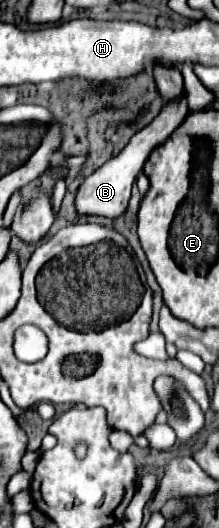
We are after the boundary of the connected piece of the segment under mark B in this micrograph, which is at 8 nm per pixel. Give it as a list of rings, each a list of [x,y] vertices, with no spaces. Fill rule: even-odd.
[[[179,96],[175,100],[169,100],[163,110],[159,112],[157,118],[153,118],[153,122],[149,122],[145,128],[141,128],[139,132],[133,134],[133,138],[129,140],[129,144],[111,160],[107,160],[101,168],[97,168],[89,178],[83,180],[83,184],[77,190],[75,196],[75,210],[79,216],[103,216],[109,220],[117,220],[119,216],[125,214],[129,198],[131,198],[131,184],[135,182],[137,172],[141,172],[147,154],[159,146],[163,140],[169,138],[169,134],[185,120],[185,116],[189,114],[187,108],[187,96]]]

